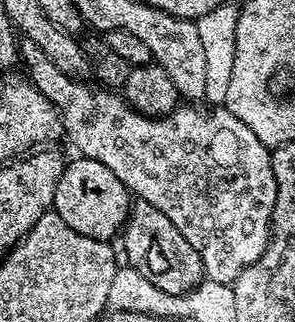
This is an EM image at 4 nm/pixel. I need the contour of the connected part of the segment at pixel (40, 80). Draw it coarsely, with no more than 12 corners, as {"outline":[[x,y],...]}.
{"outline":[[20,39],[82,158],[231,284],[273,232],[273,156],[224,106],[81,126],[97,102]]}

